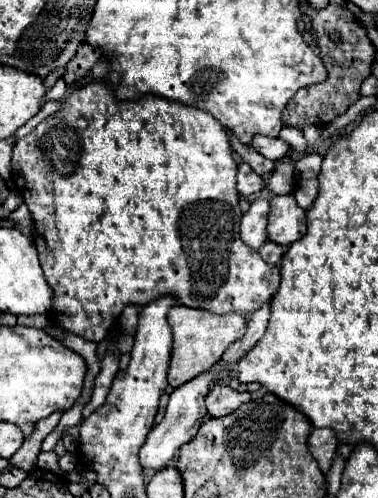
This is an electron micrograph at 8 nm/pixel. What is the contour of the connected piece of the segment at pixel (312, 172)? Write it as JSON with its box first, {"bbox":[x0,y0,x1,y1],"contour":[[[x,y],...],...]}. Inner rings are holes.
{"bbox":[296,154,322,180],"contour":[[[310,154],[310,156],[302,156],[298,160],[298,166],[296,166],[296,176],[306,180],[306,178],[316,178],[318,172],[320,172],[320,164],[322,164],[322,156],[318,154]]]}

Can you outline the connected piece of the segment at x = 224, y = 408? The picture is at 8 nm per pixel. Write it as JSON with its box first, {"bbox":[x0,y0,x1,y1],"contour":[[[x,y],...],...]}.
{"bbox":[206,384,250,418],"contour":[[[216,384],[206,398],[206,408],[212,418],[222,418],[232,414],[232,410],[238,410],[248,400],[250,400],[248,392],[236,392],[226,384]]]}

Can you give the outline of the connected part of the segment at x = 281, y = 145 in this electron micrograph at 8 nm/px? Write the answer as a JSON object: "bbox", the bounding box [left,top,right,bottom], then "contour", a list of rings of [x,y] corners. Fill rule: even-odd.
{"bbox":[252,136,290,160],"contour":[[[256,136],[252,140],[252,148],[268,160],[282,160],[290,152],[288,142],[284,142],[282,138],[270,138],[270,136]]]}

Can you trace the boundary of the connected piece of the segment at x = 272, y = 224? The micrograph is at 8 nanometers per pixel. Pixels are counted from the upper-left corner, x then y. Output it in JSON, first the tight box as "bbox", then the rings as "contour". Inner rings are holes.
{"bbox":[268,196,306,248],"contour":[[[272,196],[268,214],[268,238],[284,248],[306,234],[306,212],[292,196]]]}

